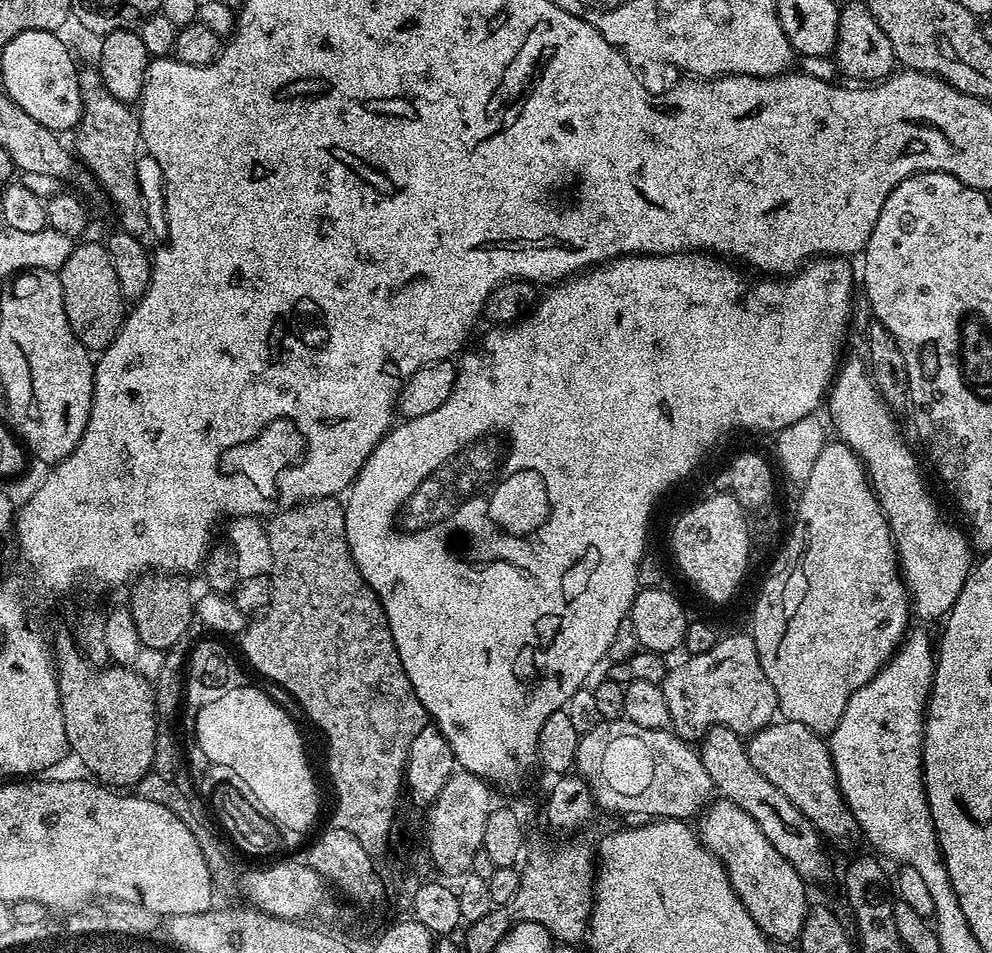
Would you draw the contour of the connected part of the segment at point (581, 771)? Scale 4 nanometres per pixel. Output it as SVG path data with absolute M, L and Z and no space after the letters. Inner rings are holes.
M623 718L601 720L594 730L581 735L574 772L584 779L592 791L597 809L621 812L624 816L688 822L693 819L691 816L699 817L714 796L710 774L706 774L706 766L702 766L699 751L691 743L680 739L671 730L646 730L646 726L634 726L634 722Z

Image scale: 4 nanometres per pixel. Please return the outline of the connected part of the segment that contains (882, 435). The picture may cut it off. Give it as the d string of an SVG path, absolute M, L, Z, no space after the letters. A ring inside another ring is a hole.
M845 359L841 363L832 387L826 397L826 409L832 415L832 424L836 427L839 443L856 451L858 459L864 463L872 489L880 499L882 510L888 519L892 531L892 540L896 543L896 559L900 562L900 574L908 588L908 599L913 613L924 620L943 621L949 610L958 602L962 586L974 567L974 549L963 527L955 528L944 521L934 497L928 493L928 484L920 473L920 464L914 453L908 449L906 441L900 437L900 428L896 425L897 413L888 407L882 394L877 390L865 361Z

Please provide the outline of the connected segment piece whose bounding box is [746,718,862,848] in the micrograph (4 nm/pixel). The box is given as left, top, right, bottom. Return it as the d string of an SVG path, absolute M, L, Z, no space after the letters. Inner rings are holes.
M780 718L753 732L746 747L754 770L758 770L766 782L774 782L774 786L778 786L778 790L782 790L782 794L786 794L786 798L790 798L790 802L802 810L804 817L829 845L832 843L848 848L856 839L861 839L858 822L840 793L832 755L828 753L823 735L811 732L802 726L802 722Z

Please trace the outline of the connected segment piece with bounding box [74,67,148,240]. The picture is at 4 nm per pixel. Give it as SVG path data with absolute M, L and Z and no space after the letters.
M81 67L80 93L82 94L82 115L74 129L76 144L74 152L81 164L88 169L93 181L112 199L116 207L116 220L126 234L144 240L148 232L148 212L144 209L144 196L140 193L140 180L136 177L136 151L142 148L140 118L132 112L125 101L114 98L102 82L95 67Z

